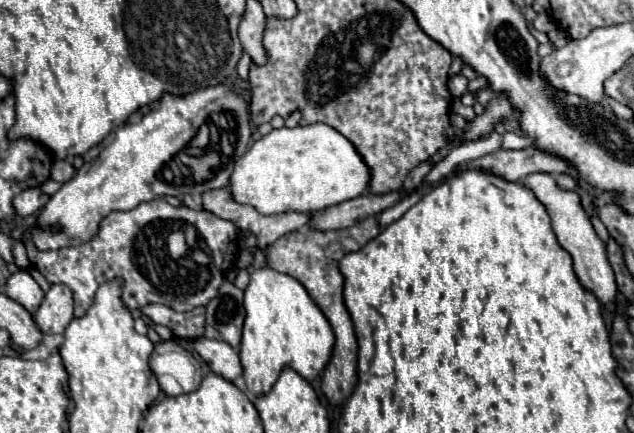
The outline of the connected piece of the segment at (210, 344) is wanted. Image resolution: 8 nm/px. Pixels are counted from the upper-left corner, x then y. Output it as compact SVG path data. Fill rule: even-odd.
M198 337L194 341L194 349L202 357L202 361L210 367L210 371L224 377L226 381L234 381L236 377L242 375L240 357L226 341Z

